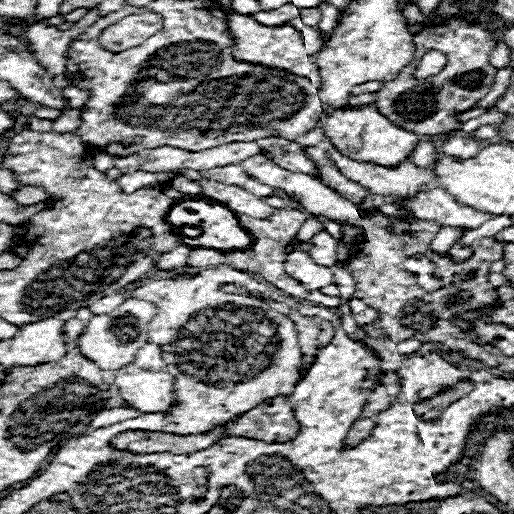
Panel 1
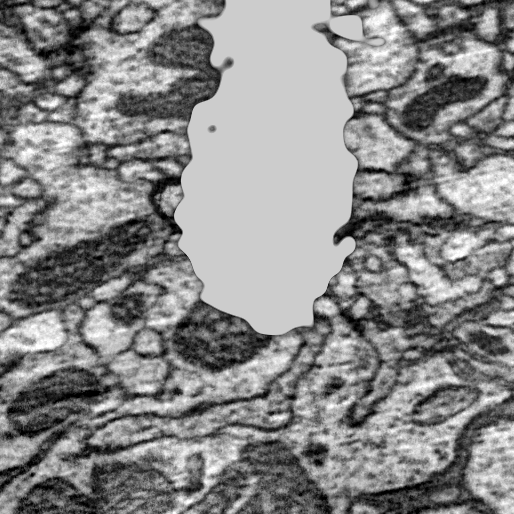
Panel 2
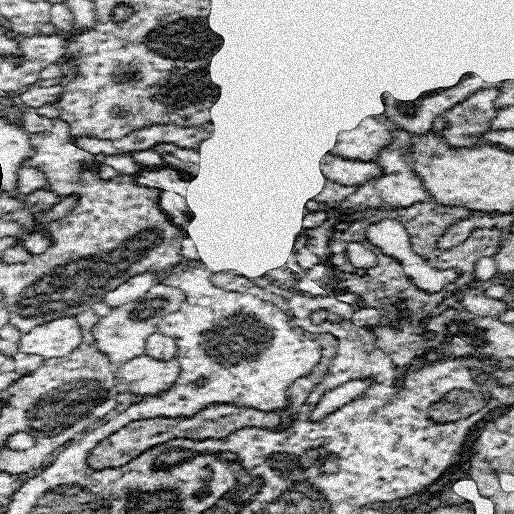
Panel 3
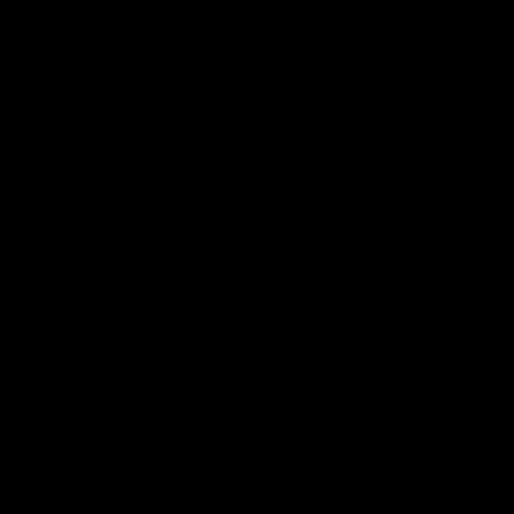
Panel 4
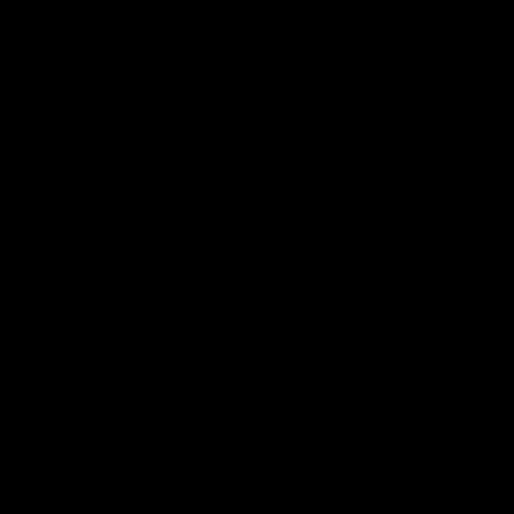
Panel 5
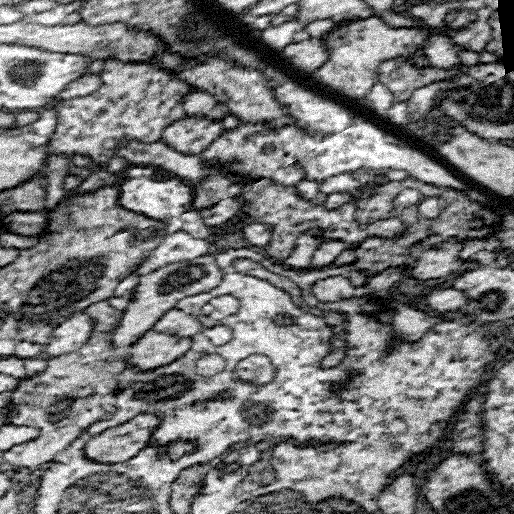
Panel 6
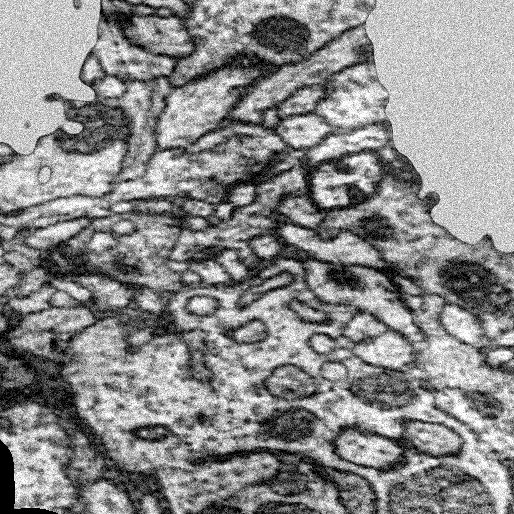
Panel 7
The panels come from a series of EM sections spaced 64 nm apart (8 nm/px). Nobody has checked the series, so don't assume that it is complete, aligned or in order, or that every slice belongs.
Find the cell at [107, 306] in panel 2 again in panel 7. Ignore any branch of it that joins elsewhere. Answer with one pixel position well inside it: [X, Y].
[364, 288]

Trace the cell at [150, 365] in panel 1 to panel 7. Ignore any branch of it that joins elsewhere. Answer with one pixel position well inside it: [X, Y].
[361, 326]

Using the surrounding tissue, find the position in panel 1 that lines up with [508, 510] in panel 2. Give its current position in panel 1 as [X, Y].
[506, 498]

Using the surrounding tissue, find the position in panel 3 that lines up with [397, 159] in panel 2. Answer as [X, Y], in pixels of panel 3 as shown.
[384, 152]

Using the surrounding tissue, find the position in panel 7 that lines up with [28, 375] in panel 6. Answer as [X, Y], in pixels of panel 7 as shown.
[511, 363]

